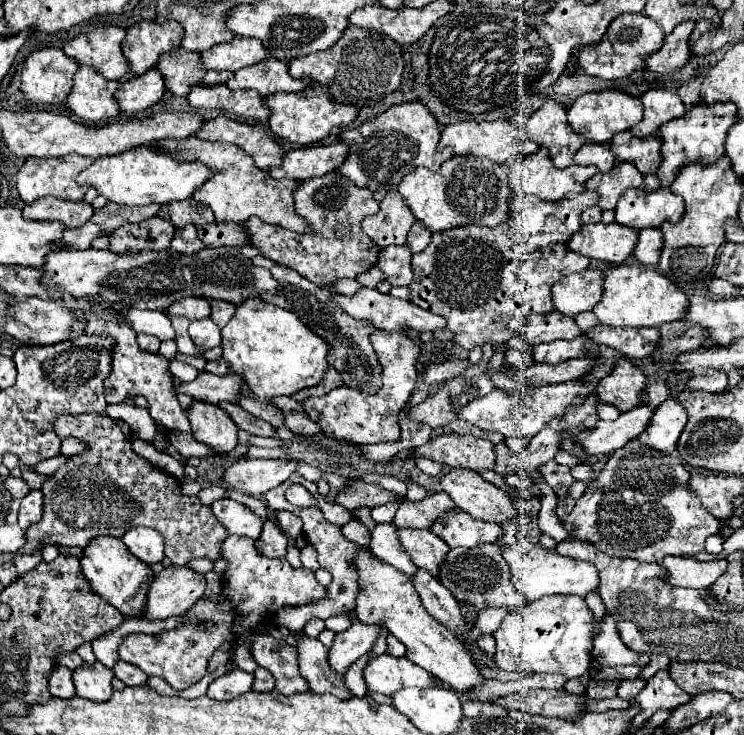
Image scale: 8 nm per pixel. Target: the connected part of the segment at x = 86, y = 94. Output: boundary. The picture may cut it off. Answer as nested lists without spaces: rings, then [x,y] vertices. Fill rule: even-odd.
[[[79,67],[75,73],[75,85],[67,97],[67,105],[77,117],[89,125],[101,125],[119,115],[115,91],[119,81],[101,77],[95,69]]]

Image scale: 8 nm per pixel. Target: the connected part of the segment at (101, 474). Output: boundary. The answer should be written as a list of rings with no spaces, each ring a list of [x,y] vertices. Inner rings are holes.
[[[93,413],[77,415],[77,417],[73,417],[73,415],[63,417],[61,415],[53,421],[53,431],[61,439],[67,439],[67,437],[81,439],[85,443],[87,451],[81,455],[69,457],[69,461],[65,465],[61,465],[53,475],[47,477],[47,481],[41,487],[41,491],[43,491],[43,519],[39,525],[33,525],[27,529],[27,545],[17,555],[33,553],[41,543],[43,545],[57,543],[61,547],[85,549],[85,545],[89,545],[95,537],[111,535],[111,537],[121,539],[125,535],[125,531],[129,531],[131,527],[151,527],[163,535],[165,555],[169,557],[169,561],[173,565],[183,567],[191,559],[197,559],[197,557],[207,557],[213,561],[221,557],[221,545],[223,545],[221,541],[225,541],[229,537],[229,533],[215,519],[211,507],[201,505],[197,495],[183,495],[179,479],[171,477],[169,473],[165,473],[159,467],[155,467],[153,463],[149,463],[147,459],[139,457],[131,449],[121,427],[115,421],[111,421],[107,415],[93,415]]]

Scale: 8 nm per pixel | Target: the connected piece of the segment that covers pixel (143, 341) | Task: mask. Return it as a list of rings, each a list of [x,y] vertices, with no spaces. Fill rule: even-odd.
[[[139,333],[137,335],[137,341],[139,341],[139,347],[141,349],[145,349],[145,351],[159,351],[159,345],[161,345],[161,341],[157,339],[157,337],[153,337],[153,335],[145,335],[145,333]]]

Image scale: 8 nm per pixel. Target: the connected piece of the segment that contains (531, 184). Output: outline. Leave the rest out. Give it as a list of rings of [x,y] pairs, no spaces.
[[[541,147],[537,153],[529,155],[529,157],[523,157],[523,159],[517,159],[515,163],[511,163],[511,177],[513,177],[513,187],[519,189],[521,193],[531,193],[531,195],[537,195],[545,201],[559,201],[563,199],[567,193],[583,193],[585,191],[585,181],[589,177],[593,177],[599,169],[589,165],[589,167],[583,167],[583,165],[569,165],[565,169],[557,169],[549,157],[549,149],[547,147]]]

